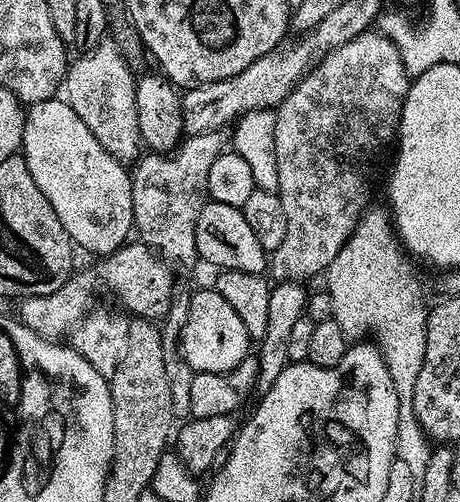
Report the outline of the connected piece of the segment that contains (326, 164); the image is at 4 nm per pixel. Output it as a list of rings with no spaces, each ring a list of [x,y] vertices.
[[[367,31],[327,53],[277,106],[276,192],[280,203],[284,203],[288,231],[284,231],[284,243],[272,250],[268,261],[268,273],[275,282],[305,282],[305,277],[325,274],[332,259],[336,259],[371,204],[370,181],[362,168],[373,153],[395,140],[411,80],[398,48],[384,34]]]

